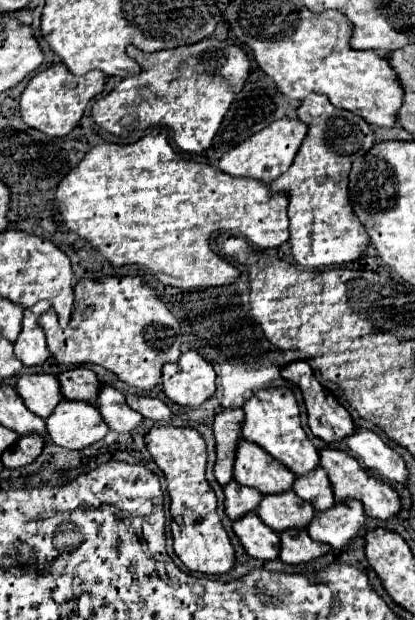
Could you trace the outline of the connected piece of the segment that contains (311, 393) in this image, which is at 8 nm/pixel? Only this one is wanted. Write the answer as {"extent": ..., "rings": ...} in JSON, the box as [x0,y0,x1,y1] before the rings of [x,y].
{"extent":[282,361,356,443],"rings":[[[306,361],[290,363],[282,371],[282,377],[296,383],[302,389],[302,395],[304,395],[304,401],[306,401],[306,407],[308,407],[308,427],[316,437],[320,437],[326,443],[338,443],[338,441],[346,439],[348,435],[352,435],[356,431],[356,425],[354,425],[350,413],[338,403],[338,399],[336,399],[336,395],[332,391],[328,391],[326,387],[322,387],[316,381],[316,377],[314,377],[314,373],[312,373],[312,369],[310,369],[310,365]]]}

